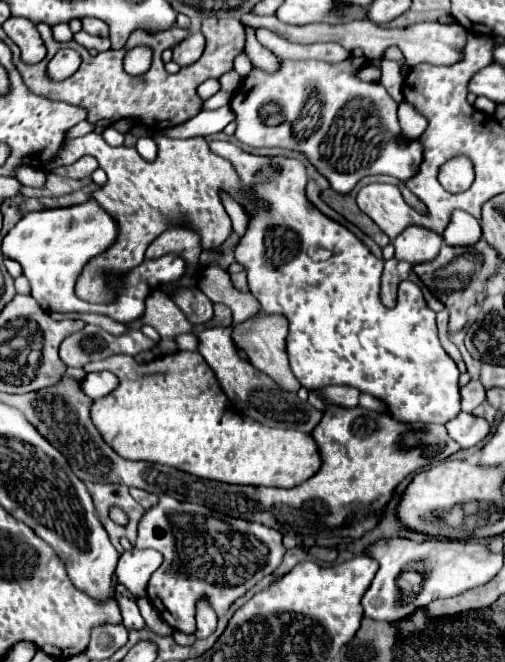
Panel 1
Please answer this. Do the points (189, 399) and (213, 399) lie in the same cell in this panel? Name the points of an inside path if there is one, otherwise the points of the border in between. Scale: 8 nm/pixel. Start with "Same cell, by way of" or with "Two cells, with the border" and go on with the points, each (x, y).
Same cell, by way of (203, 399)

